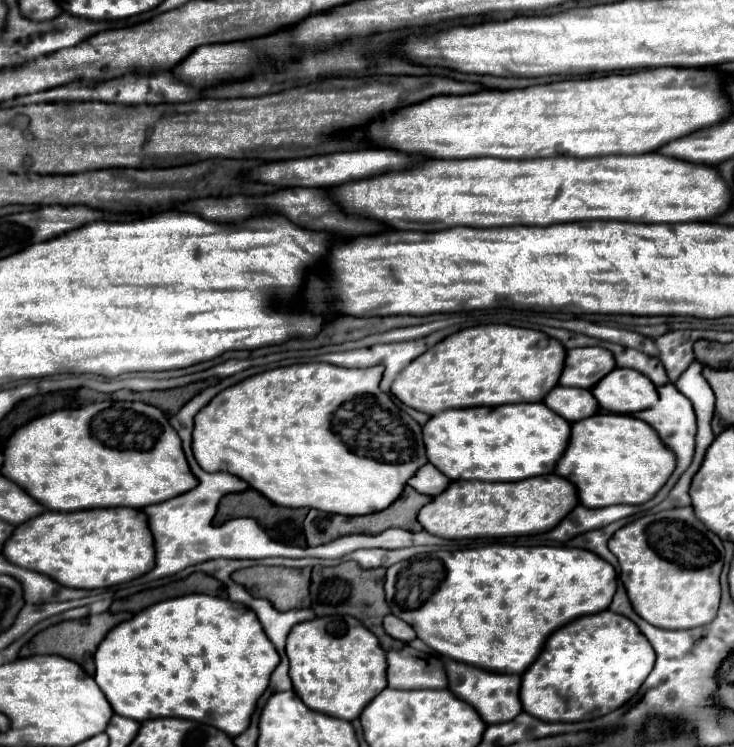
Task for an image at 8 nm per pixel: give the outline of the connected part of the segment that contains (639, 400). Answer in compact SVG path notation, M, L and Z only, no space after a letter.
M615 368L591 388L599 406L615 414L635 414L657 402L657 388L637 370Z

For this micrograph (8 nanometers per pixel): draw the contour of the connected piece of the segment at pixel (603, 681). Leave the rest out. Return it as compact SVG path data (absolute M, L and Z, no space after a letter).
M611 610L581 616L555 630L539 658L525 670L523 710L545 722L581 722L589 714L609 714L639 690L653 664L651 644L629 618Z

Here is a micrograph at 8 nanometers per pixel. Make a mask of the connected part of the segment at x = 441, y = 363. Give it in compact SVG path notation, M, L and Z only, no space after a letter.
M509 324L465 328L415 358L391 384L391 392L407 406L429 416L449 408L543 402L559 384L567 350L545 332Z

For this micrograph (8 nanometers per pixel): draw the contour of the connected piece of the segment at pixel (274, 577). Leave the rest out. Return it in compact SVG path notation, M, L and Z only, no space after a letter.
M251 566L233 572L233 580L251 592L251 596L267 598L277 610L303 608L303 602L309 598L309 572L299 568L275 568L275 566Z

